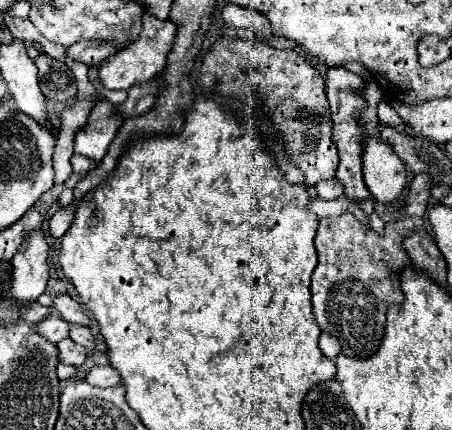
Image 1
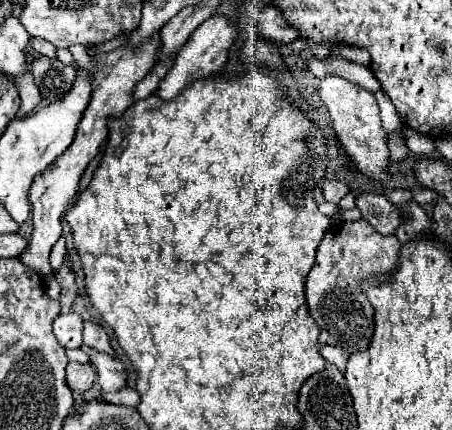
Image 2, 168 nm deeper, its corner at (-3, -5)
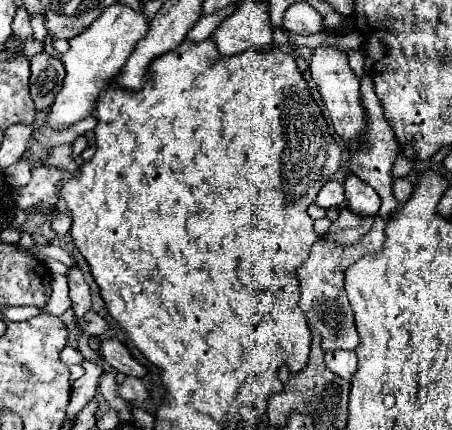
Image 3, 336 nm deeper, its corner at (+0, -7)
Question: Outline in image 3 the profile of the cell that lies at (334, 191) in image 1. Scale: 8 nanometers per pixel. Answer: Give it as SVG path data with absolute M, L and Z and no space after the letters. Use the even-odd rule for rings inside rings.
M328 180L322 186L322 190L318 192L314 204L320 208L332 208L332 206L340 206L344 200L346 200L344 198L344 186L336 180Z

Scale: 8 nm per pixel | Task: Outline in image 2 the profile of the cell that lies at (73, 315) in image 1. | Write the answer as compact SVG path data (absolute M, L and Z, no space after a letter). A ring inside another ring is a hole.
M87 320L83 322L83 344L115 356L113 348L109 346L109 336L107 336L107 332L105 332L99 324L95 324L95 322L87 322Z

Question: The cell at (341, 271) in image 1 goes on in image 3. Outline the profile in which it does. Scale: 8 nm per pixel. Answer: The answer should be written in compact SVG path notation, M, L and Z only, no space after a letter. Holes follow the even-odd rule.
M376 218L372 224L372 230L356 244L340 246L332 244L332 240L318 238L310 250L310 258L298 268L298 282L300 282L300 310L306 314L310 328L318 330L322 336L322 350L356 350L360 344L360 336L354 328L352 320L352 308L346 298L344 290L344 272L346 268L360 260L364 254L378 252L378 248L384 246L384 226L386 222L382 218Z

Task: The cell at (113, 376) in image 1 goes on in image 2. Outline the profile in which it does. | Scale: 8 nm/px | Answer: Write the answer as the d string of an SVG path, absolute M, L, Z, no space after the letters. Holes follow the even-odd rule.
M121 388L117 392L103 392L101 390L101 398L107 400L107 402L113 402L113 404L127 404L127 406L134 408L137 407L137 402L139 402L139 394L133 388Z

